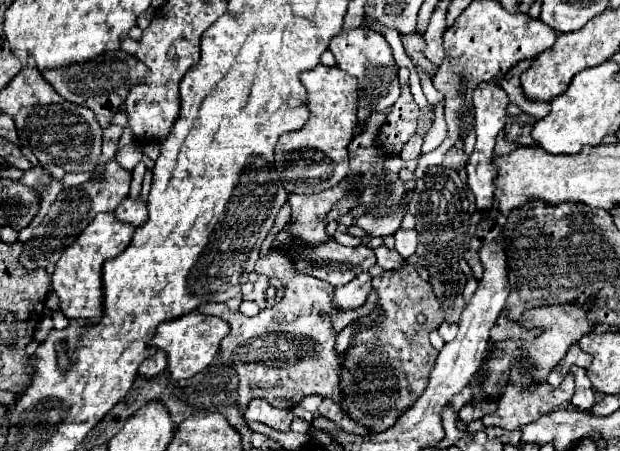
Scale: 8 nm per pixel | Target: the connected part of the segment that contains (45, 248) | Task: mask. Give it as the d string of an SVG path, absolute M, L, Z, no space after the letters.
M112 160L106 166L106 176L102 180L90 180L90 182L80 184L80 186L64 188L58 194L58 198L54 200L54 204L50 206L44 220L32 230L34 232L32 238L24 242L18 262L28 272L44 268L46 264L56 264L60 254L78 238L78 234L82 234L82 230L90 224L90 220L94 220L96 214L114 212L118 208L118 204L128 196L130 178L132 178L132 172L124 170L116 160Z

